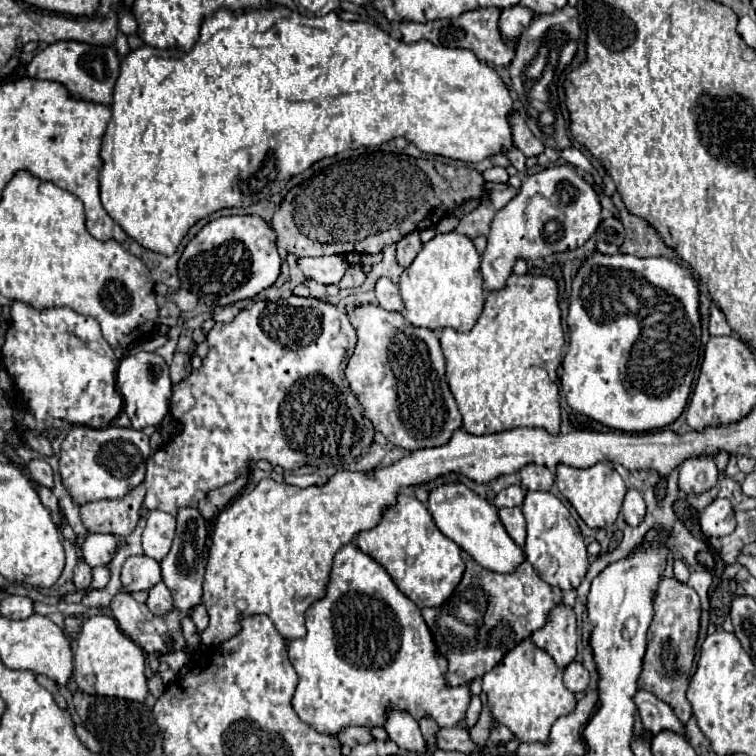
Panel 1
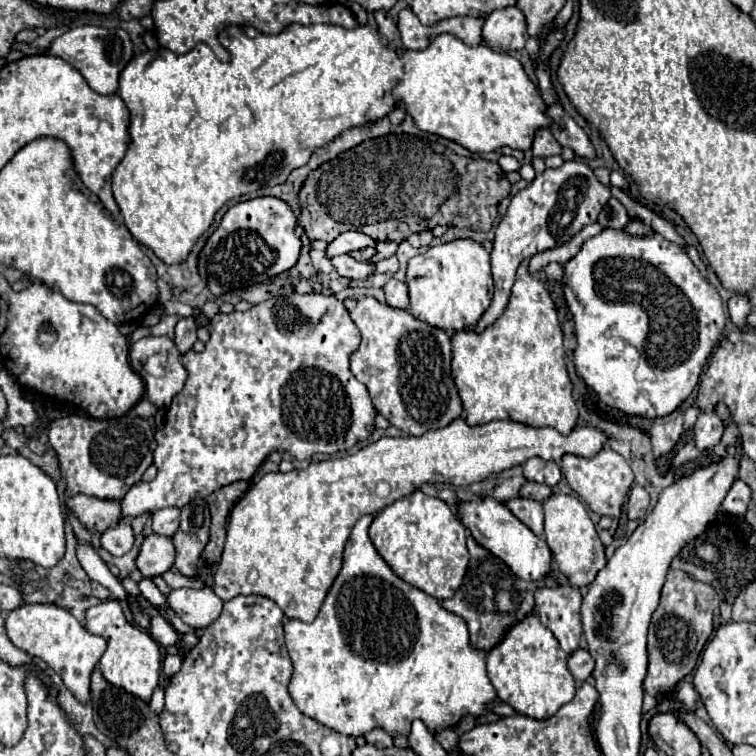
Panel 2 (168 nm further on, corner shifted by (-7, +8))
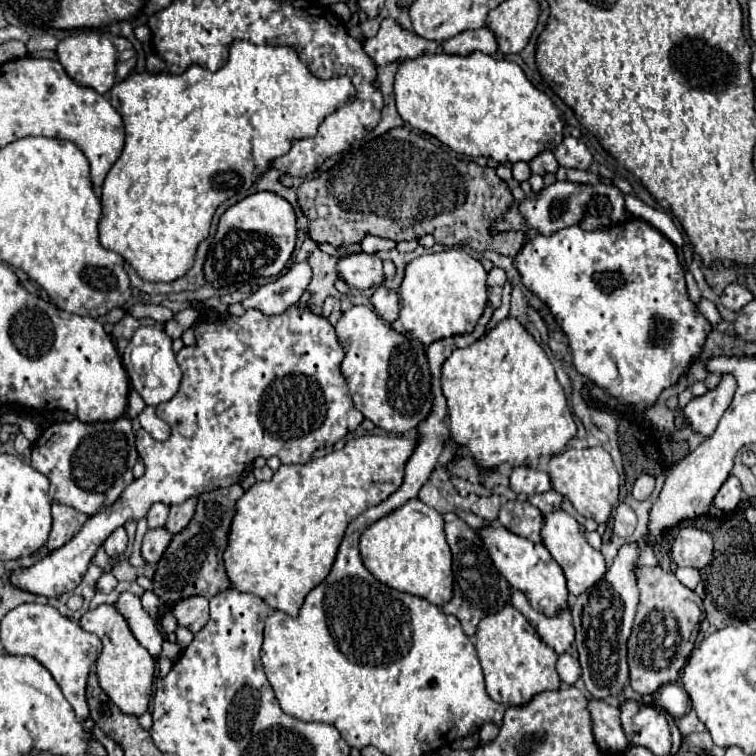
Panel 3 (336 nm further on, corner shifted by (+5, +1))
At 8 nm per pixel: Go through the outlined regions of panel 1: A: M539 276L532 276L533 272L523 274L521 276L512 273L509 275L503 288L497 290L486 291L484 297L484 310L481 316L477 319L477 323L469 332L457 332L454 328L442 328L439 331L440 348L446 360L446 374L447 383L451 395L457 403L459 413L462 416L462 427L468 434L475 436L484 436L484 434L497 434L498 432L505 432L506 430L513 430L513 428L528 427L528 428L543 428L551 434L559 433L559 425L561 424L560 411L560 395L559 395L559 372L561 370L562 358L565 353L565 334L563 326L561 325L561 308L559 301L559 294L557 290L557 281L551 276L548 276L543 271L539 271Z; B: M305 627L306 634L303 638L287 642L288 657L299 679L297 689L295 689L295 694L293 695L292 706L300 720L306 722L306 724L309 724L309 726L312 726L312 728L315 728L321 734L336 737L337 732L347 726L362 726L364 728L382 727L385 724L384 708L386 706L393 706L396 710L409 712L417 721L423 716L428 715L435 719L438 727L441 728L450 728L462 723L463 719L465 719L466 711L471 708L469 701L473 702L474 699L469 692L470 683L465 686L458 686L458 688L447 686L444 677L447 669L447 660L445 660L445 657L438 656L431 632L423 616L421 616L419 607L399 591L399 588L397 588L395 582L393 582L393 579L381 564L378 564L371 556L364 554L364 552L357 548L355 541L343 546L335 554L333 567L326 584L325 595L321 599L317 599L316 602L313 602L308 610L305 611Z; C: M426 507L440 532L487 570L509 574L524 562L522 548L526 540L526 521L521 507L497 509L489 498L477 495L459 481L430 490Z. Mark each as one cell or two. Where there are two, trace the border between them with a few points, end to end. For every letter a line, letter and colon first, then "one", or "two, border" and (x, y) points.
A: one
B: one
C: two, border (498, 509), (498, 518), (504, 530), (521, 548)

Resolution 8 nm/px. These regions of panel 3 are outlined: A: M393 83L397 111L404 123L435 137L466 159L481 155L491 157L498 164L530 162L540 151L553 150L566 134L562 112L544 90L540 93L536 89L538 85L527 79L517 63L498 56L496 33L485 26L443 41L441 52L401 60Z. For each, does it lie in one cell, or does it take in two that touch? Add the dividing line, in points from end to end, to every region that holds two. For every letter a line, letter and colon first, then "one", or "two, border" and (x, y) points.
A: two, border (441, 51), (468, 54), (474, 50), (480, 50), (485, 54), (498, 56)

